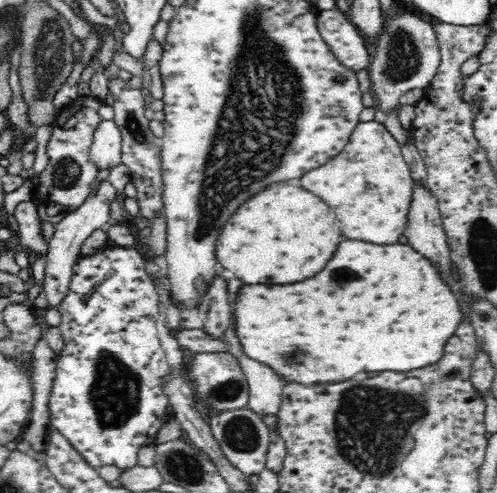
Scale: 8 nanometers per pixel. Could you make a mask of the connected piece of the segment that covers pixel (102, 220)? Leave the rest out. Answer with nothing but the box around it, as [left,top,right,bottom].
[43,180,116,310]

